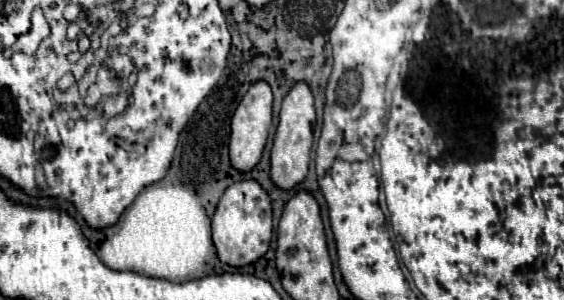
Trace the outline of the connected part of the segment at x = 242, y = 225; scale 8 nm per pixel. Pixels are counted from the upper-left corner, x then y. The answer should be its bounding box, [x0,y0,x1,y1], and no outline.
[211,181,273,267]

